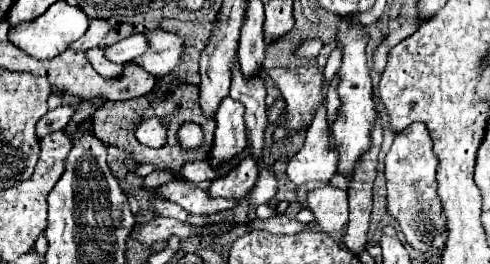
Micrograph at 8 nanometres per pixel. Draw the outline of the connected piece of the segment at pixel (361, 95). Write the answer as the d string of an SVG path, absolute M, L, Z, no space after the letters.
M346 20L338 24L338 44L342 46L342 66L338 70L342 80L338 86L338 94L340 94L342 104L332 124L332 136L336 140L336 150L340 152L340 164L338 164L340 172L330 180L330 186L338 186L342 190L348 190L352 182L352 174L354 174L354 164L370 148L370 130L372 130L372 120L376 116L374 102L372 102L370 66L366 58L366 42L368 42L368 36L366 36L364 26L350 24Z

